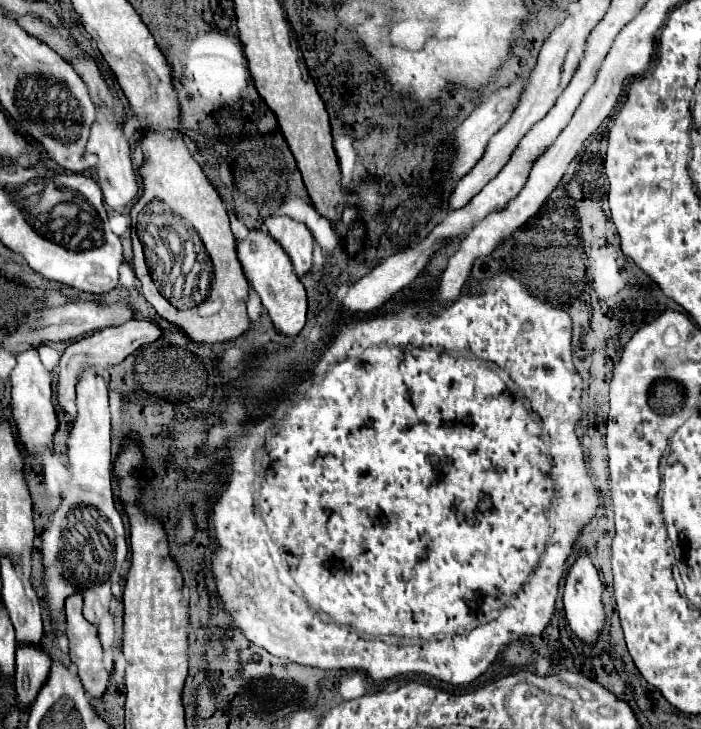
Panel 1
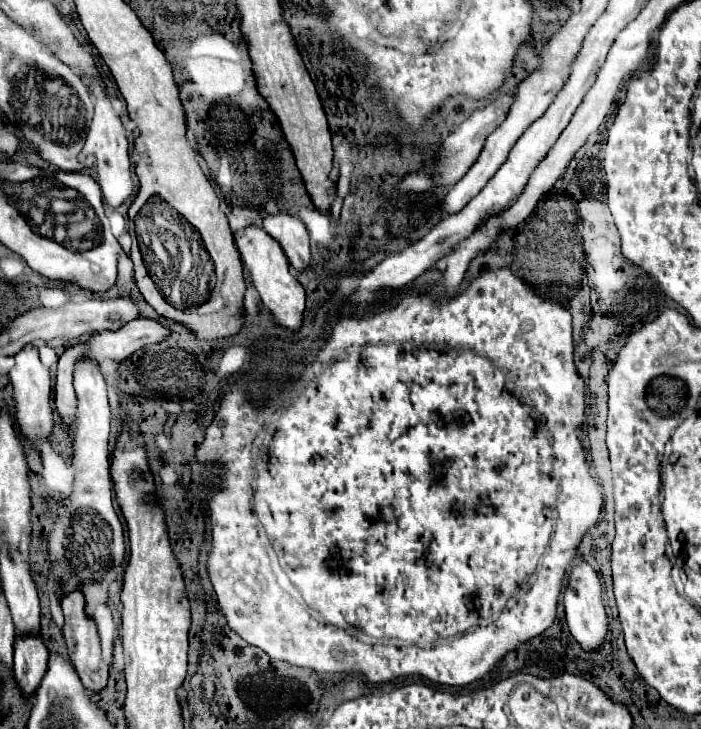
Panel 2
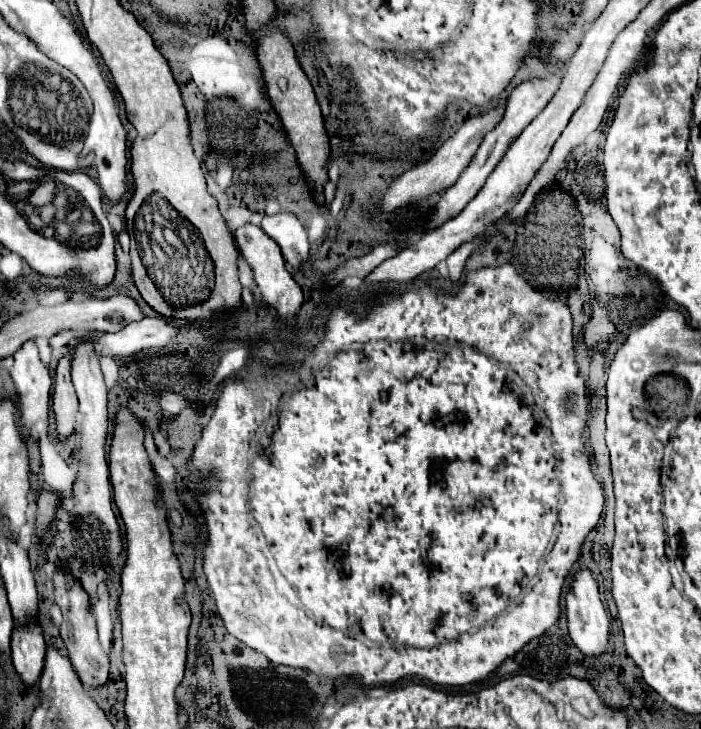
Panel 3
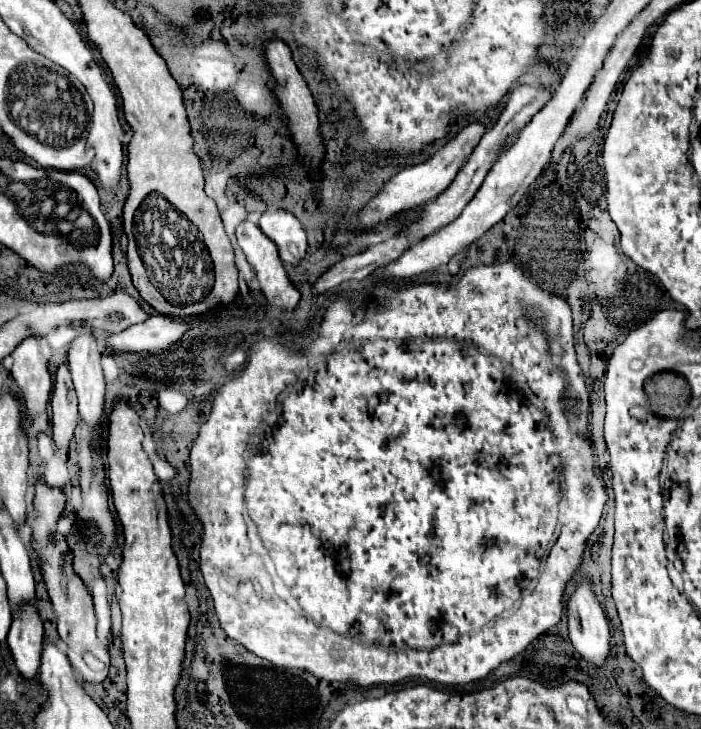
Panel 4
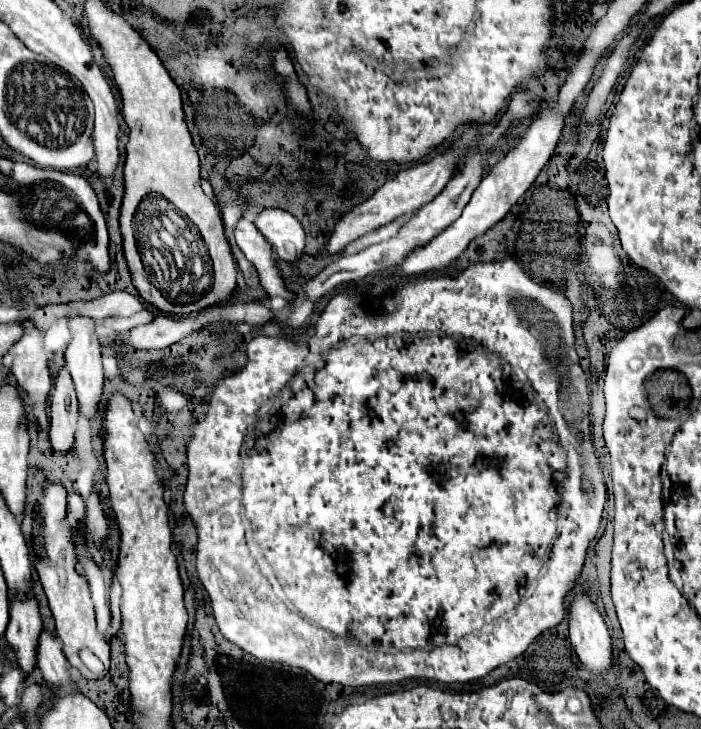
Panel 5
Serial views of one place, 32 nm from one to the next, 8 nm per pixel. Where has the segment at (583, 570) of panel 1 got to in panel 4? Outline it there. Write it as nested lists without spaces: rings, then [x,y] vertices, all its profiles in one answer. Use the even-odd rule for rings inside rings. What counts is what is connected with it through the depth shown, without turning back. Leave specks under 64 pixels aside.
[[[584,578],[578,584],[578,590],[568,600],[568,628],[570,628],[570,642],[576,648],[576,652],[588,662],[592,668],[604,668],[606,658],[610,654],[610,630],[608,630],[608,618],[604,610],[600,608],[600,602],[596,600],[592,592],[592,584],[588,578]]]

